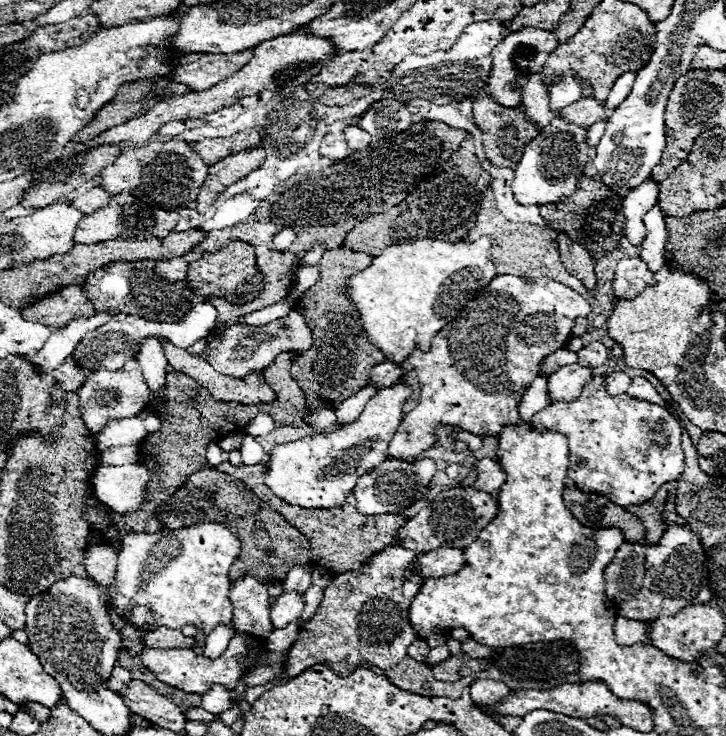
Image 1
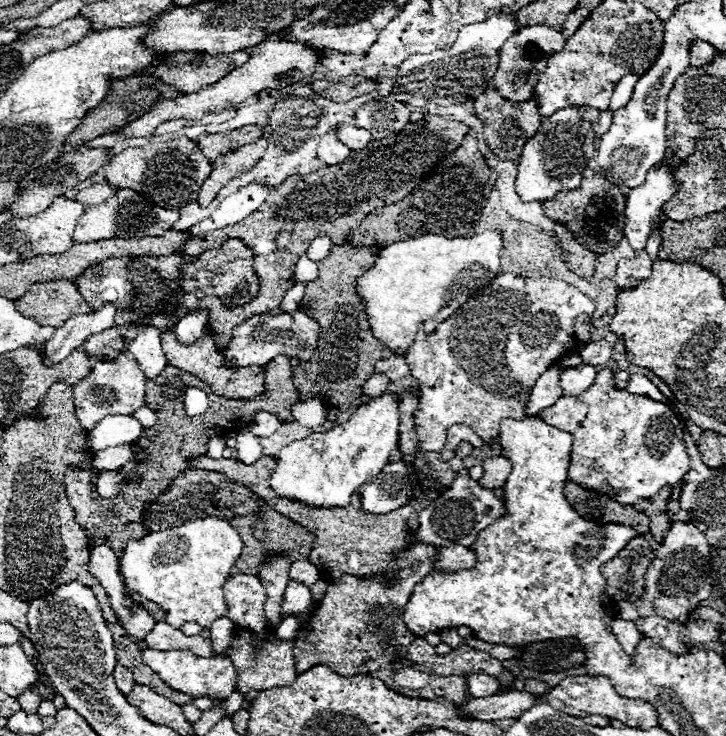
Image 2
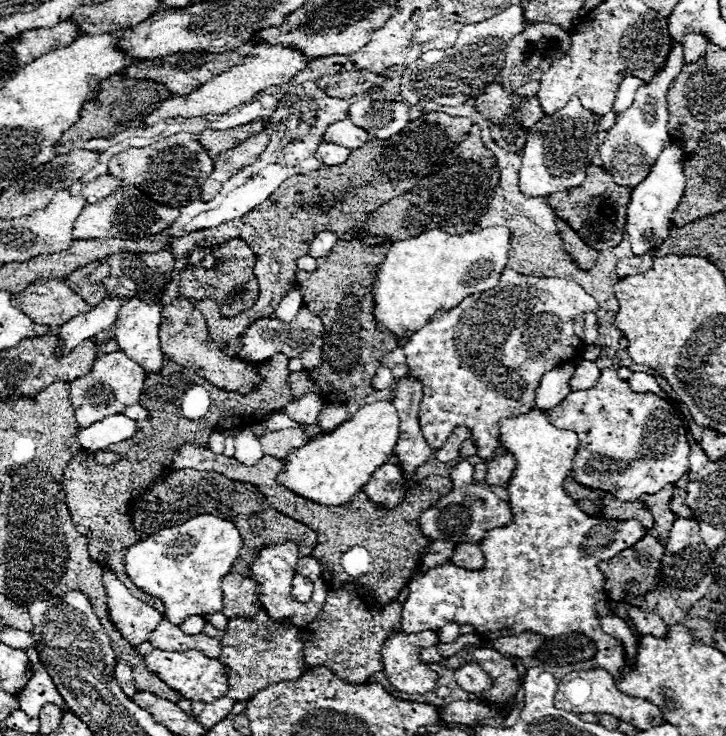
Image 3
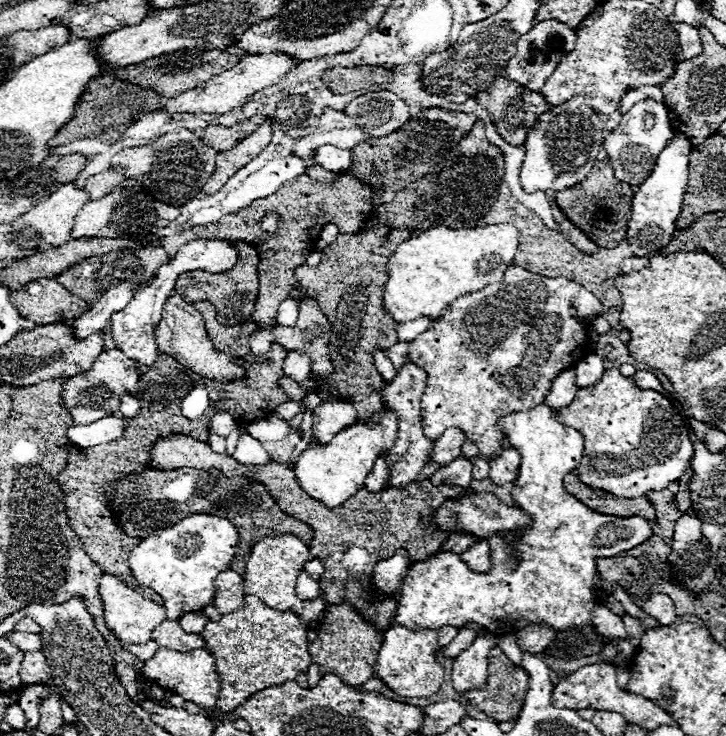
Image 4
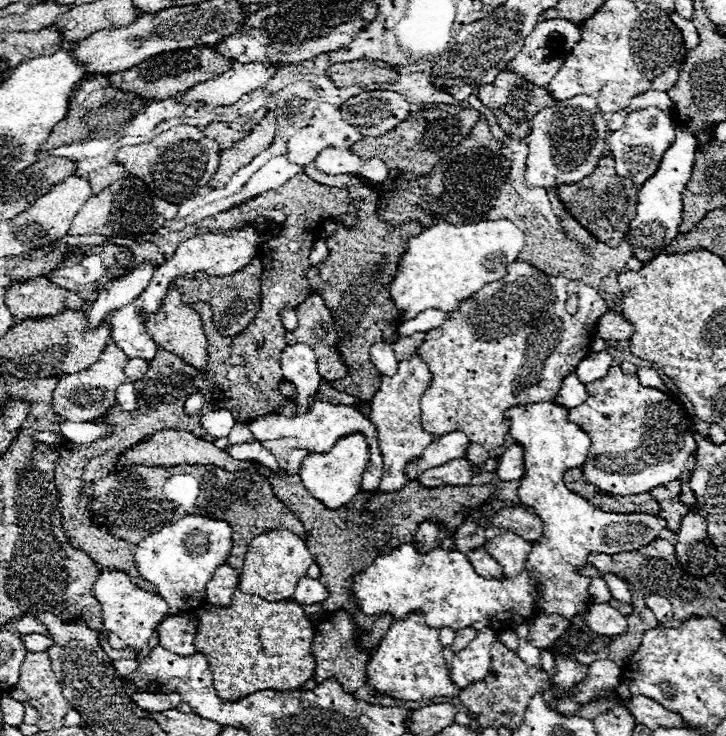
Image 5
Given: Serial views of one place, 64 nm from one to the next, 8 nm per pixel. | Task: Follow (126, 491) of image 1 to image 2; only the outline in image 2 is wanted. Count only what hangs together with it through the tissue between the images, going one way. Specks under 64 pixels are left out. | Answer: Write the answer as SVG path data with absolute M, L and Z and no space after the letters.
M102 472L102 476L98 478L96 486L98 486L98 490L102 492L102 496L114 498L114 496L118 494L118 488L116 488L118 482L120 482L120 474L114 474L114 472Z

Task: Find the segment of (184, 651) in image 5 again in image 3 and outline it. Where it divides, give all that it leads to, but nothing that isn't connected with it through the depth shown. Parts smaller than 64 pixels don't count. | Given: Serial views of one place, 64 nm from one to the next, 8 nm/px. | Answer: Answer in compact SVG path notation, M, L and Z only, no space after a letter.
M162 620L156 626L156 630L150 634L150 642L154 648L160 648L160 650L200 650L212 658L220 656L220 644L216 640L204 634L188 636L168 620Z

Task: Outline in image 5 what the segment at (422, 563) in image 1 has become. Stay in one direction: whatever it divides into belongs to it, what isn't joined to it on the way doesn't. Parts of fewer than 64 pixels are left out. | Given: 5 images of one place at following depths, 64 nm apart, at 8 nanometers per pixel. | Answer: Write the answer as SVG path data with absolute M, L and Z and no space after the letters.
M482 546L474 552L470 552L468 560L470 560L472 568L476 570L476 574L482 576L482 578L500 578L500 576L504 576L502 566L492 556L488 556L488 552Z

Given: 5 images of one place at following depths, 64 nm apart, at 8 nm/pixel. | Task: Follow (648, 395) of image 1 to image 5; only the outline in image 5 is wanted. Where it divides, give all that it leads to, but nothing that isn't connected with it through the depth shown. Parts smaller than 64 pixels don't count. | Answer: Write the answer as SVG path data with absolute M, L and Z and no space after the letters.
M640 368L638 370L638 376L640 376L640 382L644 382L644 384L648 384L648 386L652 386L652 388L660 388L662 392L670 392L668 388L666 388L666 384L662 382L662 378L660 378L660 374L654 370L654 368Z

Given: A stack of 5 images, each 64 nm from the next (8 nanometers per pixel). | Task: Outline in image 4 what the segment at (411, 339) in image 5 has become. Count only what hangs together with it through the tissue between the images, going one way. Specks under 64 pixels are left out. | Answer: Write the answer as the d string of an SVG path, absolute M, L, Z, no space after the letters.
M398 342L398 344L394 344L394 346L388 350L388 356L394 360L396 370L400 368L400 364L408 362L408 344L410 344L410 342Z

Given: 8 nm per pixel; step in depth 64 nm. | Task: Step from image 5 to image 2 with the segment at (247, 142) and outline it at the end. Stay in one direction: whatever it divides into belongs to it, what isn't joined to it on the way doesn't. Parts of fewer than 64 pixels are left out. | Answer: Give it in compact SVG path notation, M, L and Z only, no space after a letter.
M258 138L256 142L246 144L244 148L238 148L238 150L232 150L232 152L226 152L226 154L218 156L212 162L212 174L208 176L208 180L200 188L198 204L208 206L216 198L216 194L220 192L220 188L224 184L228 184L240 172L250 170L264 156L266 144L268 144L266 138Z

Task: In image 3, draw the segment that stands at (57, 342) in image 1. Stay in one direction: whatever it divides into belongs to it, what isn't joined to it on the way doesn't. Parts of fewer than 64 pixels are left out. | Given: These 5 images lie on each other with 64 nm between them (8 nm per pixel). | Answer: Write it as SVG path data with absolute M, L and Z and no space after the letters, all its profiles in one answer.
M110 294L104 300L100 300L100 304L96 304L90 312L74 316L66 324L62 324L60 326L60 338L64 342L64 348L60 352L64 354L64 352L76 348L76 344L84 342L86 338L92 338L98 332L112 328L116 322L116 314L124 302L126 302L124 298Z

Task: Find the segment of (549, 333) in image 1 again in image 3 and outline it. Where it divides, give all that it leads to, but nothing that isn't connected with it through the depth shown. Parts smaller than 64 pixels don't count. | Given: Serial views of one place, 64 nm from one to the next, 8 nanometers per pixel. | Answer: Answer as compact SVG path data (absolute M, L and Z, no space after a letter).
M506 268L500 282L492 290L466 296L452 310L434 316L430 324L420 328L404 346L406 364L424 384L420 402L420 428L428 444L436 450L444 444L454 426L466 426L478 448L478 456L488 460L498 448L498 422L502 418L530 412L536 404L536 390L546 372L580 360L586 344L574 334L574 318L584 312L596 312L600 306L582 286L564 278L524 276Z

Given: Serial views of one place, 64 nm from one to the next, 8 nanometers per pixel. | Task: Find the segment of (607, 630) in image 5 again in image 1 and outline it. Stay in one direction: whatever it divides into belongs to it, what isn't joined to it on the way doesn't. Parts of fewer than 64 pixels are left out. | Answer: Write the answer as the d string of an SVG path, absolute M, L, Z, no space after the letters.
M616 618L614 634L616 634L616 640L620 646L634 646L638 642L650 642L652 644L652 640L648 638L644 622L638 622L638 620Z

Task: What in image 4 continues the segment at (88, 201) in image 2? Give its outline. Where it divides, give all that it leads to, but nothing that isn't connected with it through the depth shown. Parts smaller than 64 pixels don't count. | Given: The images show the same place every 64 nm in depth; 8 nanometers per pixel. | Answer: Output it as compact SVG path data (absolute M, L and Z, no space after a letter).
M108 168L108 170L100 172L100 174L90 176L90 178L86 180L84 188L88 188L90 198L92 198L92 200L96 200L96 198L104 196L104 192L110 192L116 184L120 184L120 180L124 180L124 174L116 172L114 168Z

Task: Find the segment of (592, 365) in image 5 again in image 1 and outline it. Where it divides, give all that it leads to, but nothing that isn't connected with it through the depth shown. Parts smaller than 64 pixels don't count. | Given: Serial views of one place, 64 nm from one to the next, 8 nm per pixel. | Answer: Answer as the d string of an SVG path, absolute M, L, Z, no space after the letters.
M580 364L562 366L548 378L548 394L552 396L552 402L576 400L576 396L580 396L588 380L592 380L590 368L584 368Z

